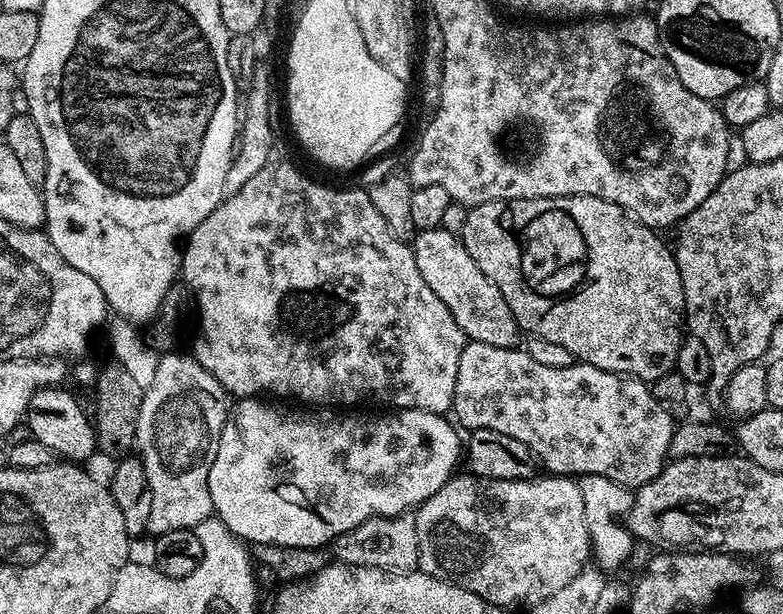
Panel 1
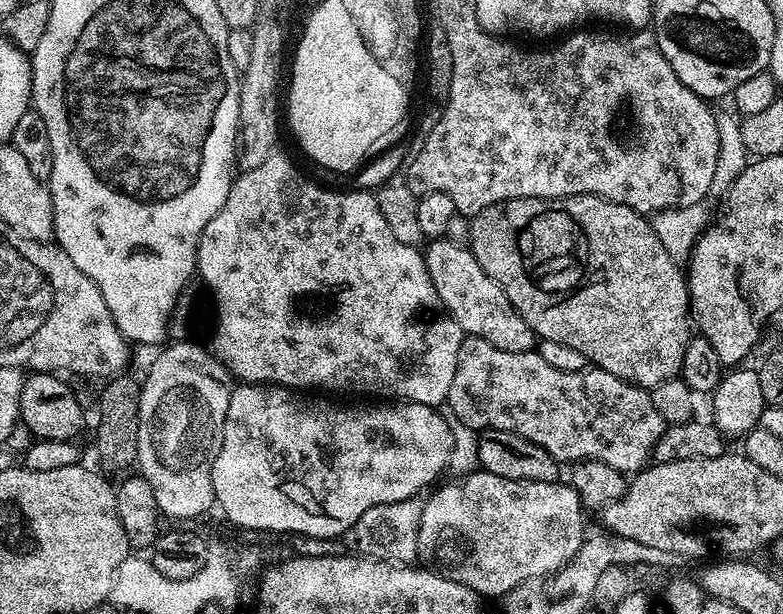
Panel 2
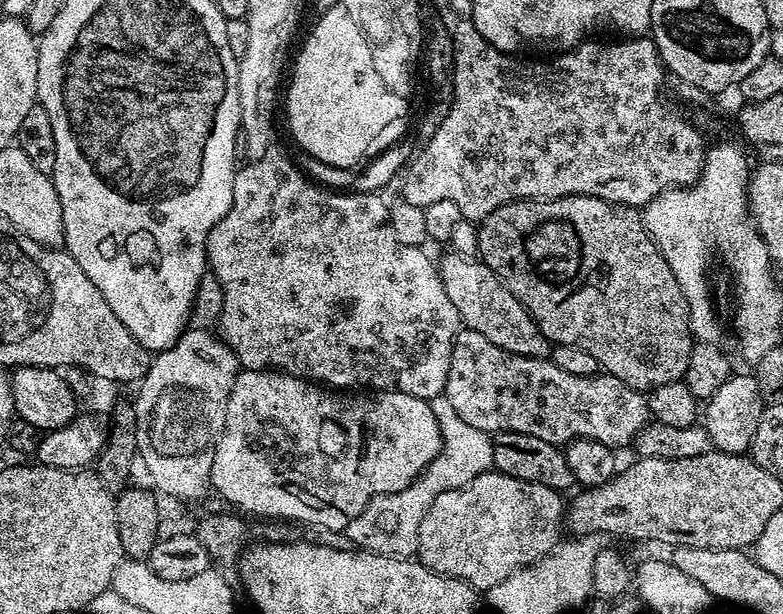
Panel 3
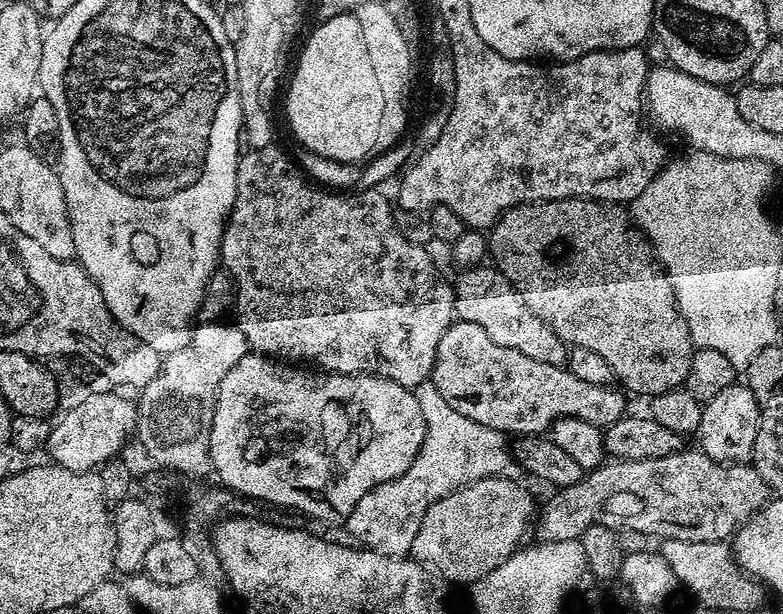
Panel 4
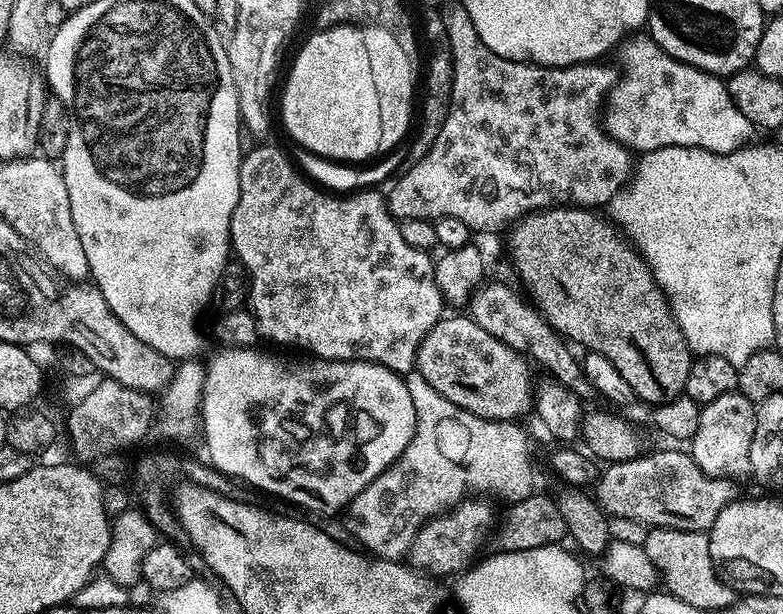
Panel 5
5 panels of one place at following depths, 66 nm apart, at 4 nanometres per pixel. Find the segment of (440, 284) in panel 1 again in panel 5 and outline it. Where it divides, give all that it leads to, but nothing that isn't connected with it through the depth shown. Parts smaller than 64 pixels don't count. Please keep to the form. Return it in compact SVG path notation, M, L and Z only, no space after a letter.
M481 283L472 294L470 299L472 321L482 326L486 334L494 334L498 342L510 346L515 352L526 353L527 359L533 365L541 364L553 376L552 380L557 385L568 389L579 398L591 397L593 395L592 387L590 382L586 382L586 374L580 368L578 356L572 353L573 345L552 329L537 308L523 295L520 297L510 285L488 283Z

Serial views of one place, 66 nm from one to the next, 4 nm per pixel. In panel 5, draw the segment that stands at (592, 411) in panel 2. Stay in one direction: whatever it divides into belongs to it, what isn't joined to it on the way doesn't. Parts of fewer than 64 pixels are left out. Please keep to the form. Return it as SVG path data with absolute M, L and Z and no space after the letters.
M445 315L430 330L422 342L416 355L415 371L419 372L446 402L454 402L454 406L462 406L462 410L470 410L470 414L478 414L478 418L487 420L519 421L519 416L531 413L534 408L534 390L532 392L532 376L528 373L530 364L521 353L515 352L510 346L498 342L494 334L486 334L482 326L472 321L471 315Z

